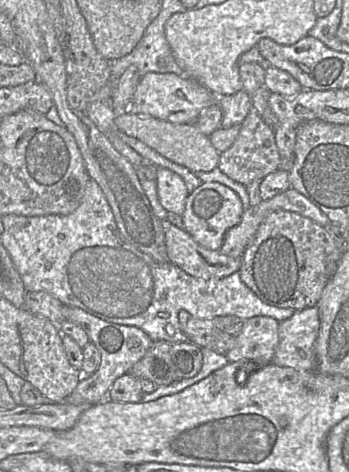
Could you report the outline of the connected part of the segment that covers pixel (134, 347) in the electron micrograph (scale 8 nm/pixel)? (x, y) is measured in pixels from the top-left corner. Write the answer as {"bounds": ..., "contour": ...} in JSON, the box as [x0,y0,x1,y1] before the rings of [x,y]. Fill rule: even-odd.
{"bounds":[63,305,153,405],"contour":[[[64,305],[63,316],[65,320],[74,322],[86,332],[89,341],[97,347],[100,353],[100,364],[97,370],[90,376],[82,375],[78,385],[64,402],[74,405],[100,403],[107,399],[114,381],[128,373],[133,365],[144,357],[153,341],[142,329],[136,326],[111,323],[77,307]]]}

